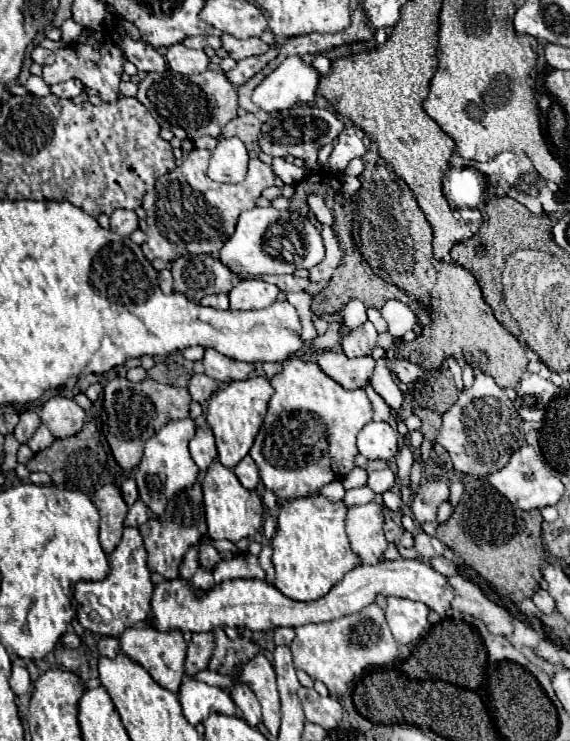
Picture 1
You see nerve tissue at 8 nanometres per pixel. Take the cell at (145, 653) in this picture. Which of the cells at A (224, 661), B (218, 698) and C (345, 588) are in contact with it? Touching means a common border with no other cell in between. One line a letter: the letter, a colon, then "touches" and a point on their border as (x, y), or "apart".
A: apart
B: touches (180, 685)
C: touches (165, 631)

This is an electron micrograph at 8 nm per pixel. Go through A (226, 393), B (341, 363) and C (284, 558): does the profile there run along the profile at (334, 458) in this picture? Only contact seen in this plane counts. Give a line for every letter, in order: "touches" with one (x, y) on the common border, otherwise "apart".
A: touches (258, 432)
B: touches (329, 376)
C: touches (301, 496)

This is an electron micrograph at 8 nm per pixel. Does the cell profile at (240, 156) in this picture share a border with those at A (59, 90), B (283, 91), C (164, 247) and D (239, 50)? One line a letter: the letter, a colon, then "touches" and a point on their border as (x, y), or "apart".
A: apart
B: apart
C: touches (224, 182)
D: apart

